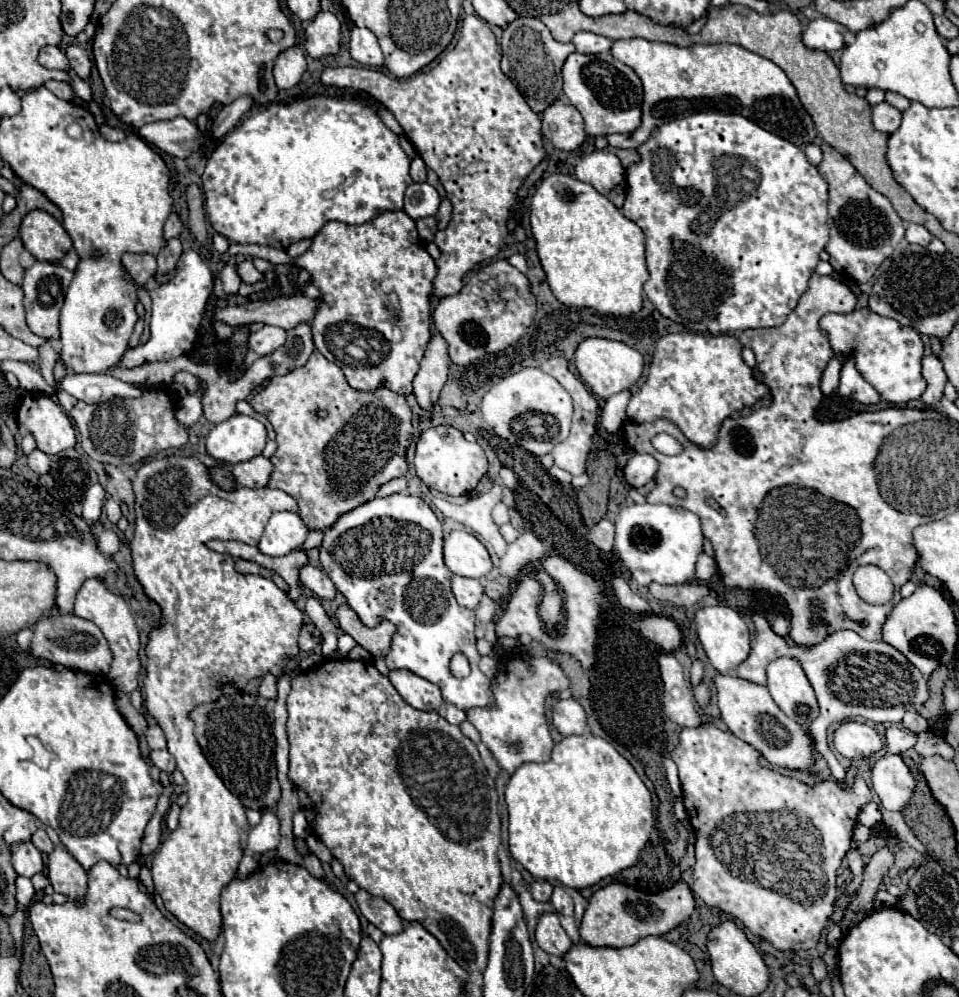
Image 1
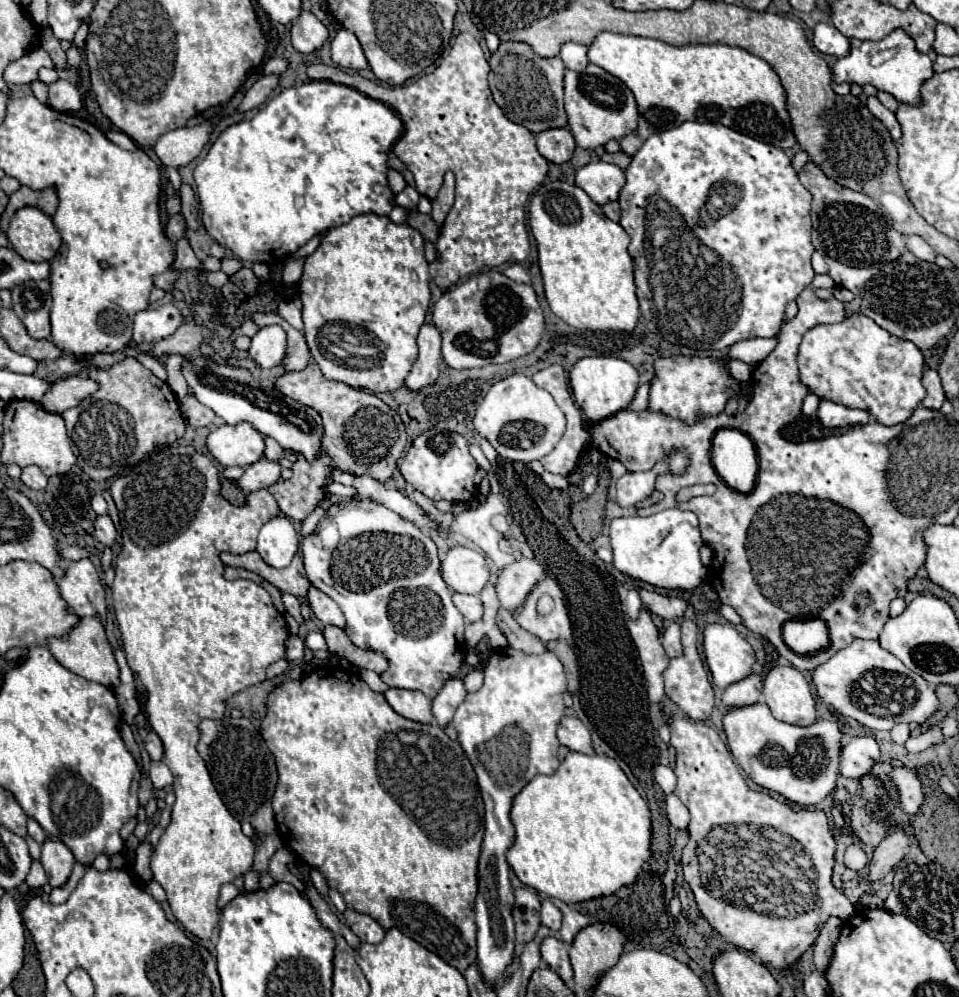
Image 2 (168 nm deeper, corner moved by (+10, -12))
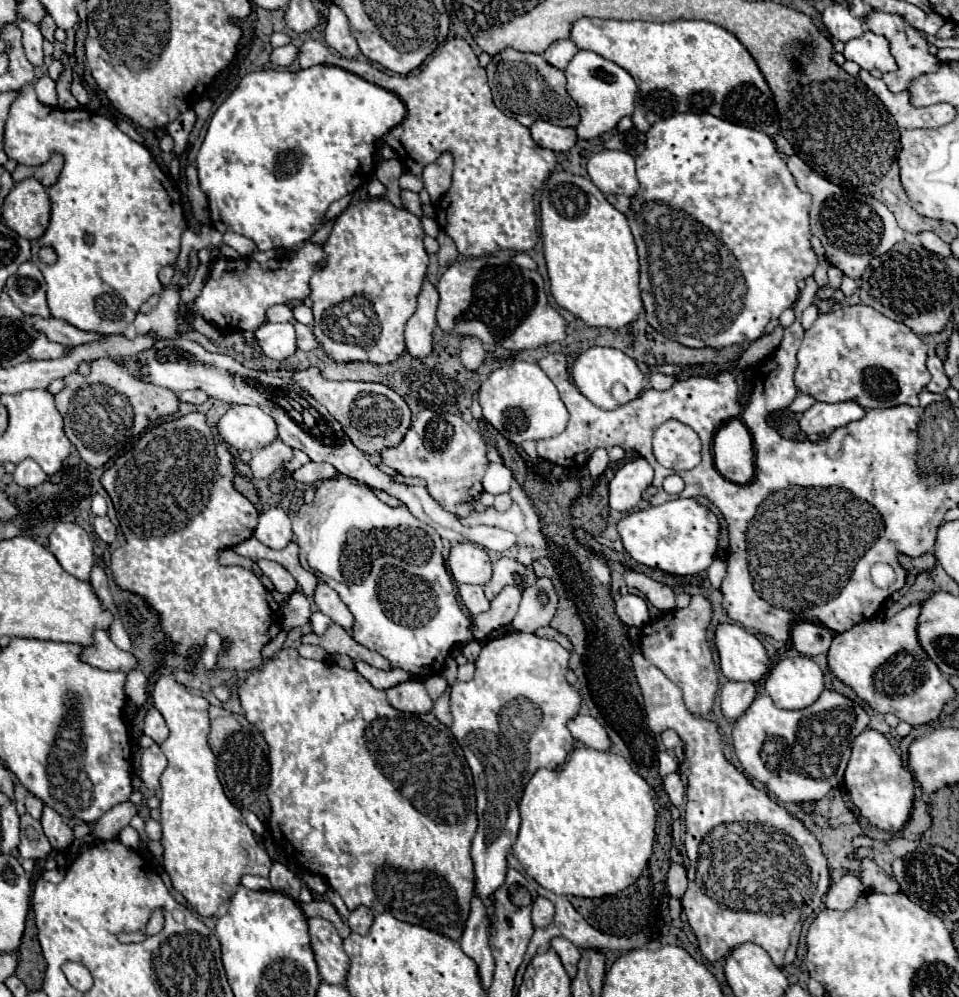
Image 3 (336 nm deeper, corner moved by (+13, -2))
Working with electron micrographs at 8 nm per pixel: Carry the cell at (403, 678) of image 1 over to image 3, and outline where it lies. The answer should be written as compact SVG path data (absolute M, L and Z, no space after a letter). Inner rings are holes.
M410 679L386 689L388 701L398 711L408 713L428 713L432 709L432 699L428 697L424 685L418 679Z

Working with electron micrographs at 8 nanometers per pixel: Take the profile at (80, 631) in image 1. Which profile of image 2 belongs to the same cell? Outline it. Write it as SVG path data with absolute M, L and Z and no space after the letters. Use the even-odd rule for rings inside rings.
M99 615L95 617L83 617L81 623L65 637L65 639L49 639L49 649L51 653L57 657L57 661L67 667L69 671L89 679L89 681L97 681L109 689L115 689L119 687L119 665L115 661L115 655L113 655L113 649L107 641L107 635L105 635L105 627L103 627L103 621Z

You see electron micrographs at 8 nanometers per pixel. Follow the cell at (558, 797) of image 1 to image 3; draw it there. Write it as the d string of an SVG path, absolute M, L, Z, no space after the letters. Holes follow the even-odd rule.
M578 747L570 753L570 761L560 769L538 769L520 799L520 817L520 833L512 851L526 875L556 895L590 899L616 895L640 877L652 855L656 809L650 797L650 787L630 769L626 759L610 751Z

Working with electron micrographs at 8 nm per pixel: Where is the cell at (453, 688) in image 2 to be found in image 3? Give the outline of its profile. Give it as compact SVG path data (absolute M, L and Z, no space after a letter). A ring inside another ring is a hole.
M444 675L430 677L430 679L426 679L424 685L426 685L426 691L428 691L428 695L430 695L432 701L438 701L444 695L444 691L448 689L448 681L446 681Z

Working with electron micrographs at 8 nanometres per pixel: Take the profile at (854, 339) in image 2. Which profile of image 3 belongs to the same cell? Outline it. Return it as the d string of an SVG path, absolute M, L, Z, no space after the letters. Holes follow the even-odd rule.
M844 305L832 313L818 315L812 327L804 333L804 341L798 349L798 367L794 373L796 387L812 395L816 401L838 403L856 401L864 409L876 407L898 407L898 405L918 405L918 393L928 385L930 373L926 369L928 347L914 335L904 323L896 323L868 305Z

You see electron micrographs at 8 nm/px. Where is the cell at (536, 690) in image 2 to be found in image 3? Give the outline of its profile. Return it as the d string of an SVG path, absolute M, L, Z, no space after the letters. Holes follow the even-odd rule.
M506 633L484 643L480 657L476 661L476 675L472 681L462 683L454 681L450 691L450 711L454 715L452 733L458 739L460 747L464 749L466 761L472 769L474 787L476 787L476 813L478 813L478 831L472 841L472 861L474 861L474 893L482 899L486 907L488 925L494 923L494 891L502 887L506 869L508 869L508 851L516 841L520 815L518 803L522 799L522 791L536 769L558 769L568 753L572 751L572 735L566 729L566 721L572 719L580 709L580 695L568 685L566 671L568 671L568 657L570 653L554 641L540 639L530 633Z

